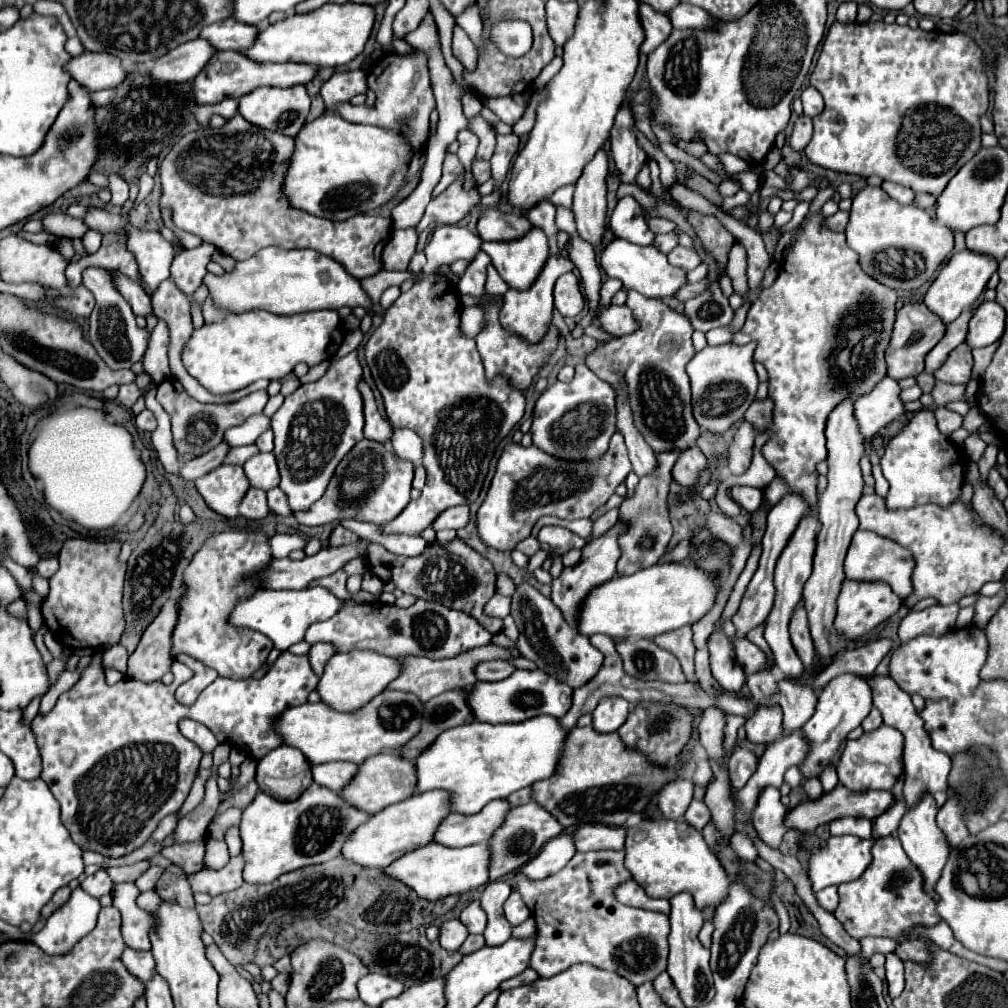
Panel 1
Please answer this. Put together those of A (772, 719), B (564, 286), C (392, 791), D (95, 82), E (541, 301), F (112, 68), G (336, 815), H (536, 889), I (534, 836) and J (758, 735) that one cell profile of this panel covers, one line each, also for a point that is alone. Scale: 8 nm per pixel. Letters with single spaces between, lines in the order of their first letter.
A J
B
C
D F
E
G
H
I

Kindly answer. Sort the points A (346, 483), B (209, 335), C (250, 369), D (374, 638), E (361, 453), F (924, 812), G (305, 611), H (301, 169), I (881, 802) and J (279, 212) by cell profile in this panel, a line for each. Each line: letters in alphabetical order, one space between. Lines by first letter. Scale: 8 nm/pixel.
A E
B C
D
F
G
H
I
J

